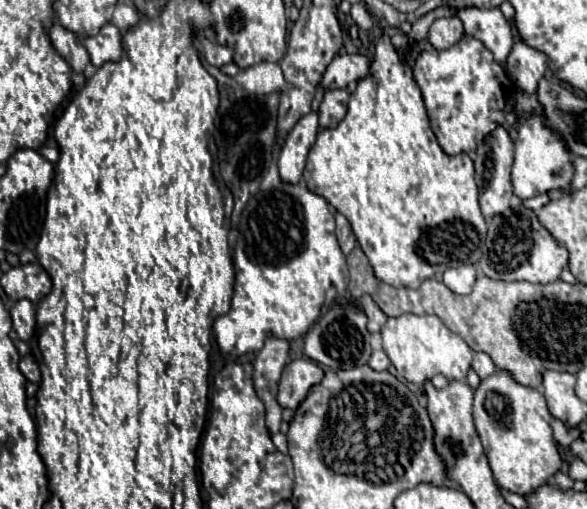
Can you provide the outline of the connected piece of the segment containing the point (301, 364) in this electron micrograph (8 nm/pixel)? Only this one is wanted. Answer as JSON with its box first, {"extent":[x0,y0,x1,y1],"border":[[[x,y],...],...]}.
{"extent":[279,359,323,411],"border":[[[295,359],[287,363],[279,381],[279,405],[295,411],[299,403],[303,403],[303,399],[309,395],[309,389],[313,385],[319,385],[321,381],[323,369],[311,359]]]}

